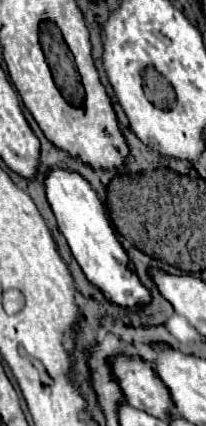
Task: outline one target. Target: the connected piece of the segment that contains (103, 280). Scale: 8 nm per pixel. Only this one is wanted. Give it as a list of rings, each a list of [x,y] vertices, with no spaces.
[[[52,168],[44,176],[44,190],[46,198],[52,206],[52,212],[56,216],[58,228],[68,240],[68,246],[78,260],[80,268],[84,270],[86,278],[104,292],[104,296],[120,306],[138,306],[150,302],[150,292],[140,284],[138,276],[134,274],[132,264],[128,262],[128,256],[118,242],[114,230],[110,228],[110,222],[106,218],[106,210],[102,202],[98,200],[94,188],[88,184],[84,176],[78,172],[70,172],[66,168]]]

